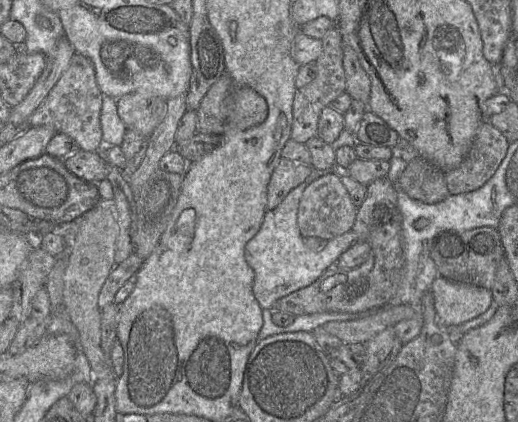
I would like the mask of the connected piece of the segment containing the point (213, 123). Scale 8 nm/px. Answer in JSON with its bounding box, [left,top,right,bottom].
[197,73,268,135]

